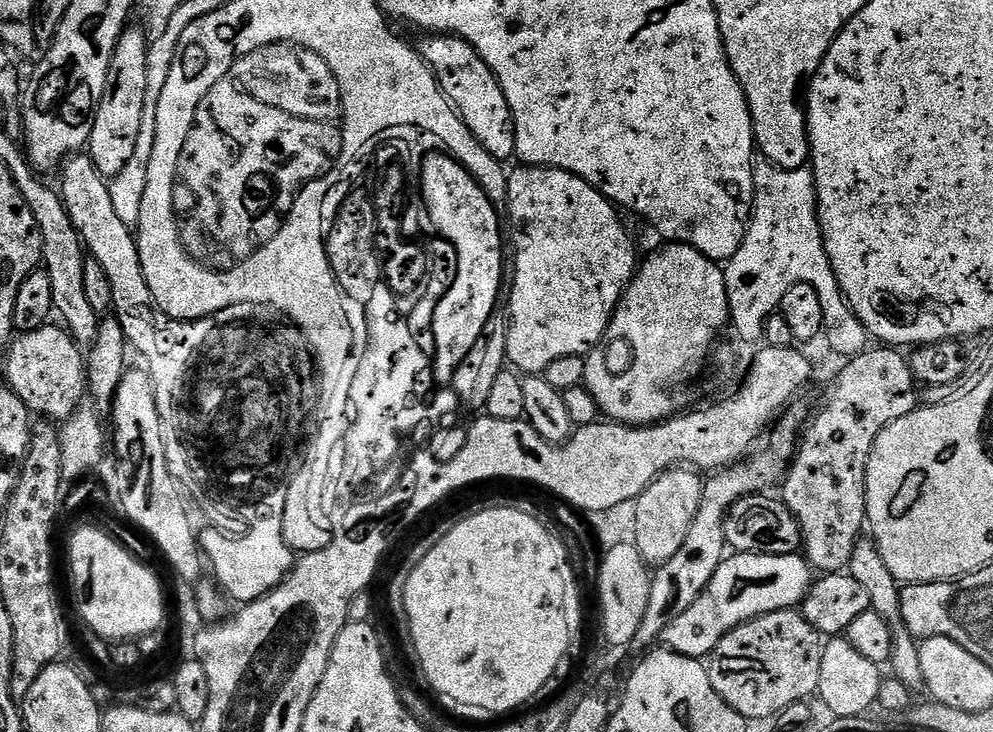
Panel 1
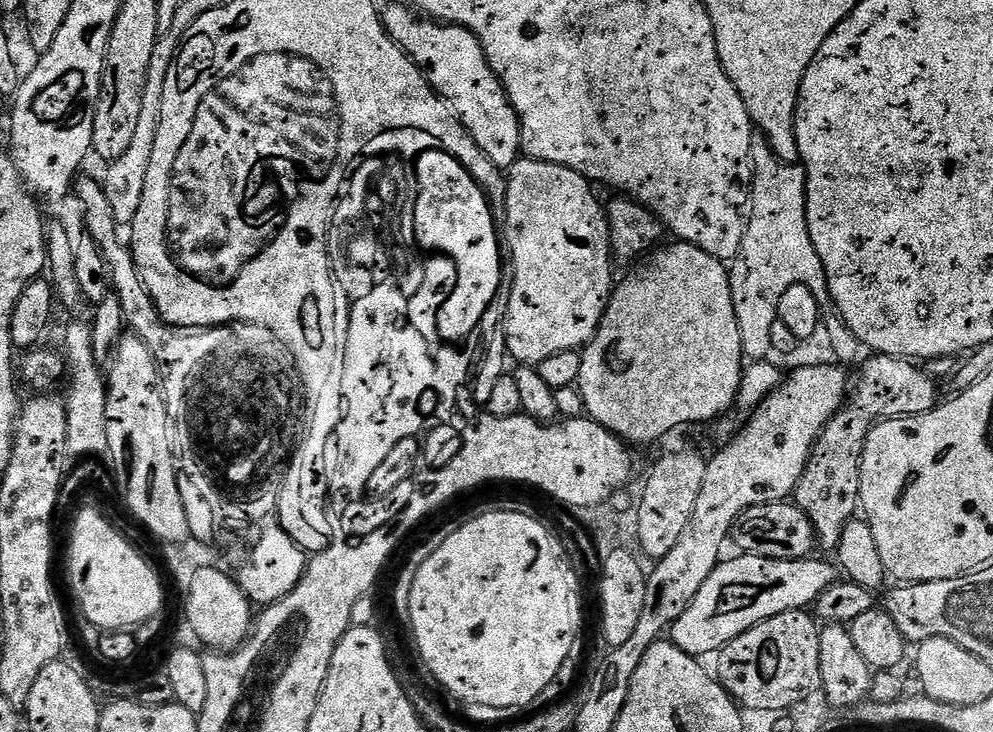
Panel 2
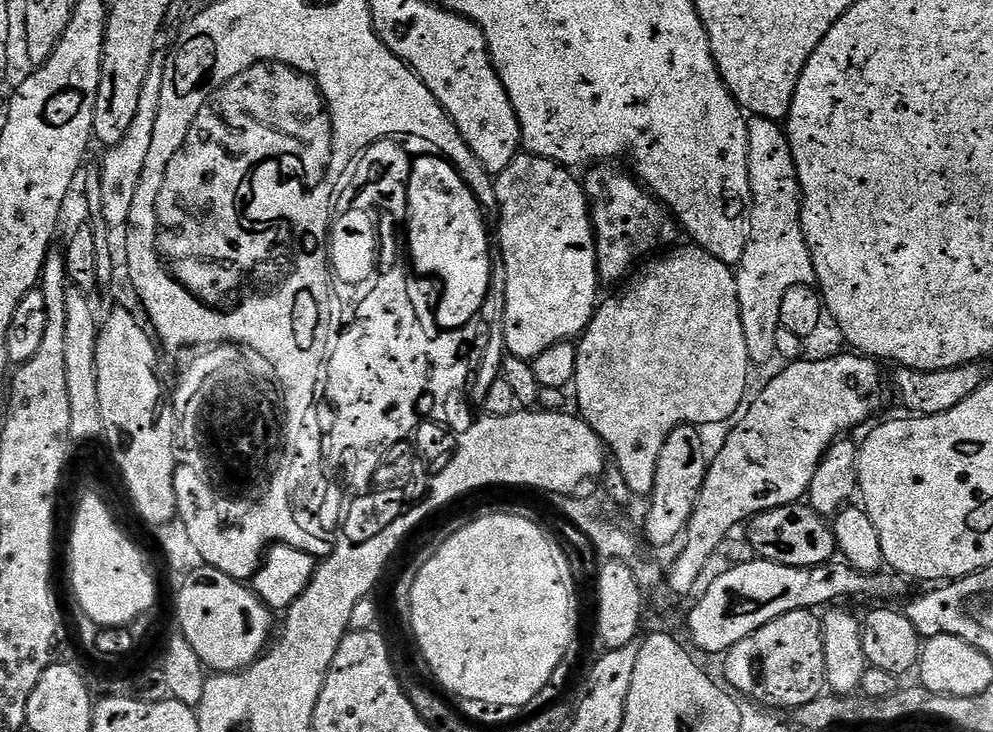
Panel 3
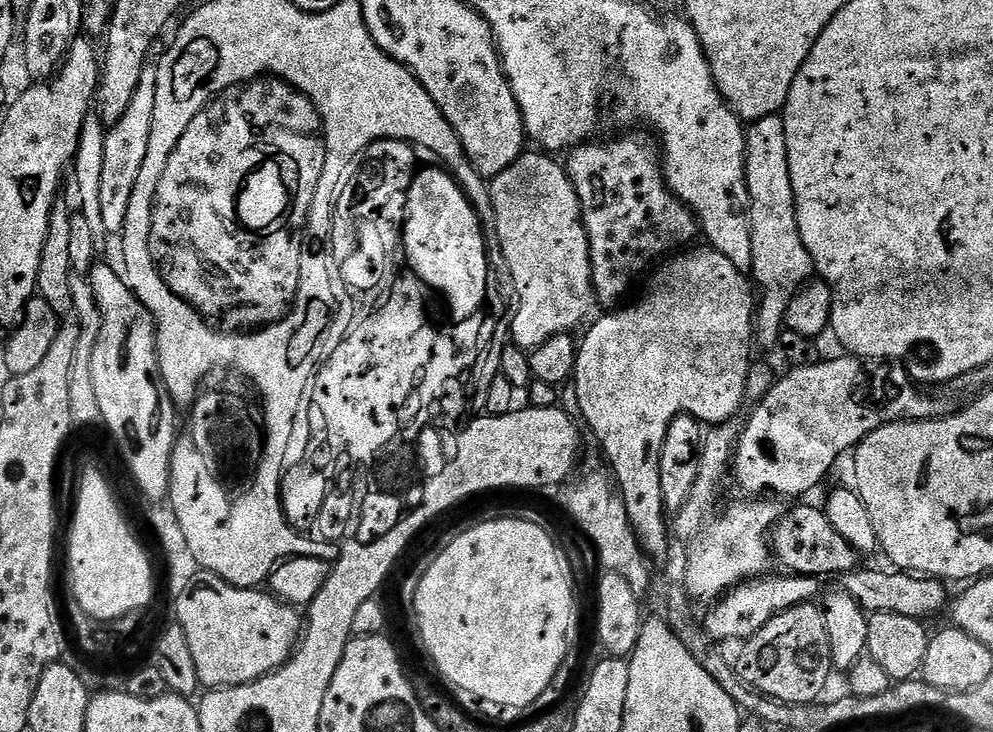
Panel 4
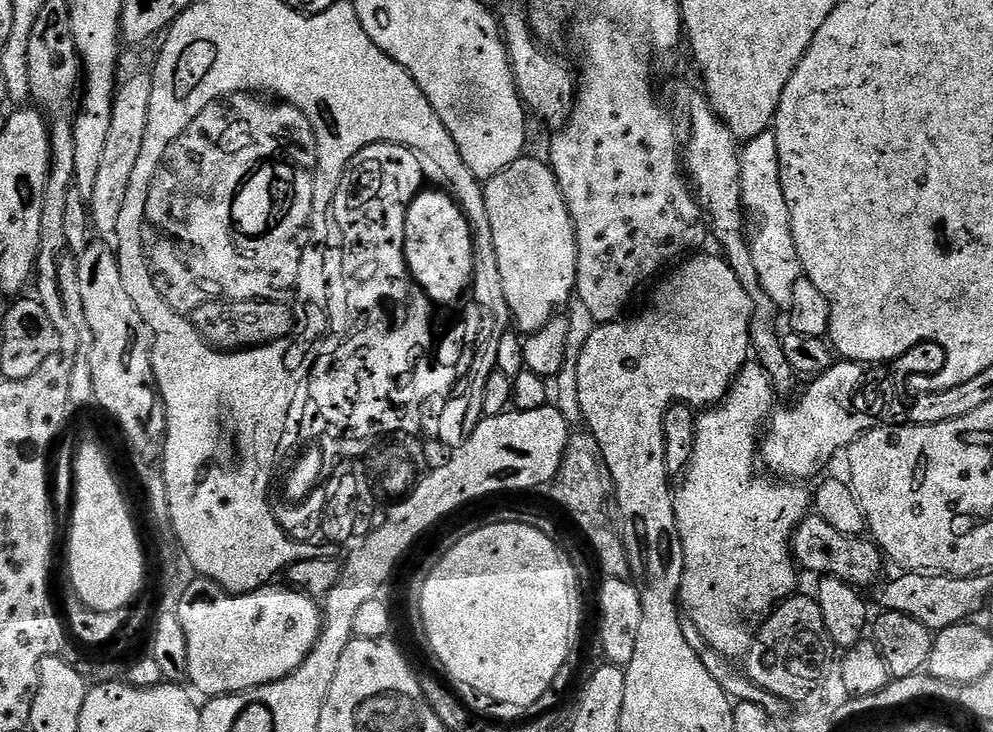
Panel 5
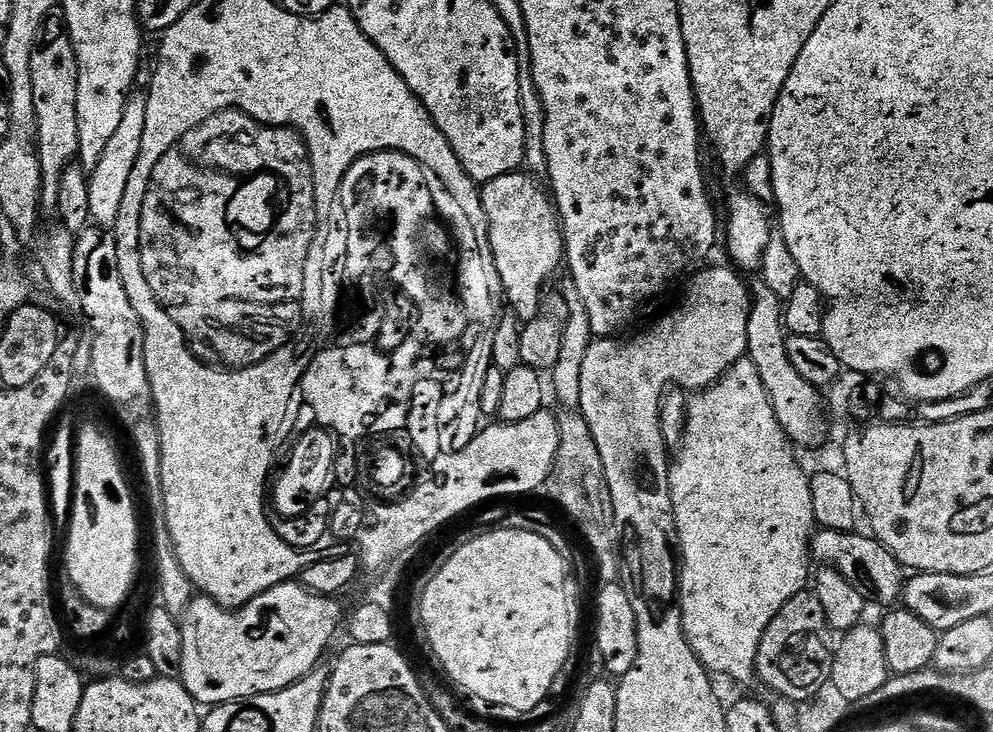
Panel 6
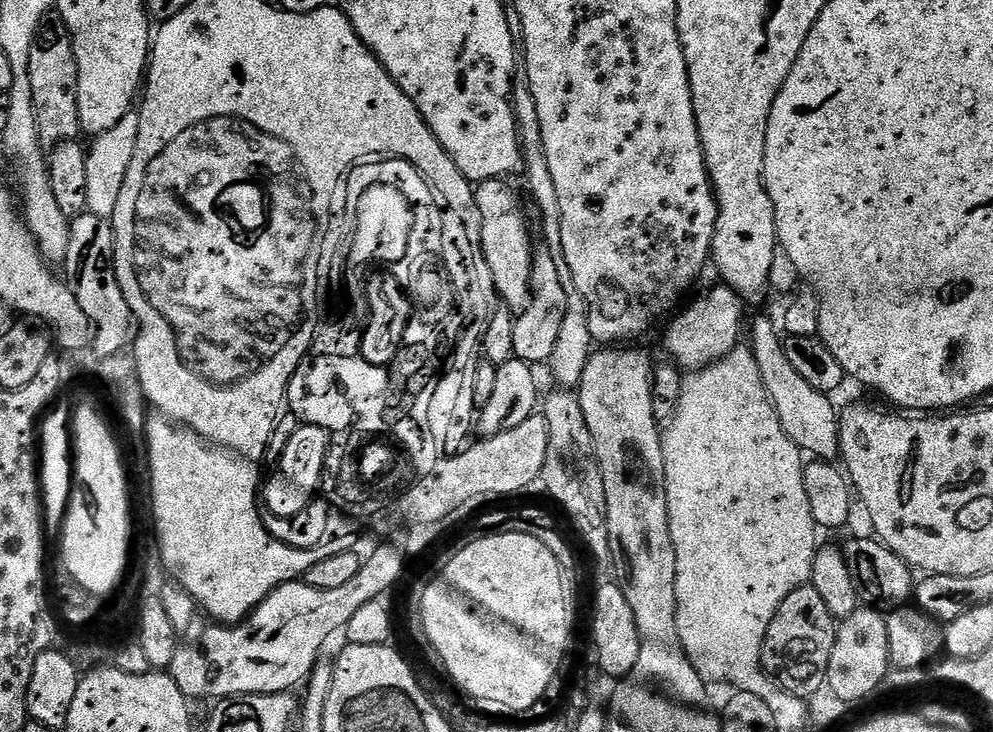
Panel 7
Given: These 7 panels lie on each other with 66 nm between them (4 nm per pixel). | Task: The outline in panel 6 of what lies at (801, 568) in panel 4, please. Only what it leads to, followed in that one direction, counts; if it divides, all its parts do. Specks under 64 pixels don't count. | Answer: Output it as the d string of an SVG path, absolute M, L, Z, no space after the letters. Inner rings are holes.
M820 528L813 535L810 556L815 563L817 560L817 565L841 572L846 582L850 582L850 586L854 586L854 590L858 590L858 594L862 594L865 601L872 603L873 600L876 604L892 606L901 599L906 579L905 569L894 558L894 554L890 554L886 545L881 544L871 534L863 536L860 530L839 532Z

